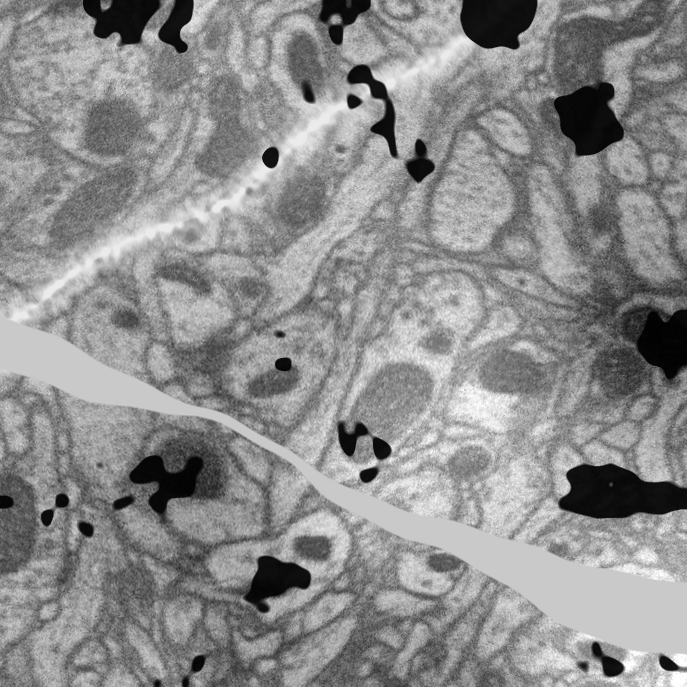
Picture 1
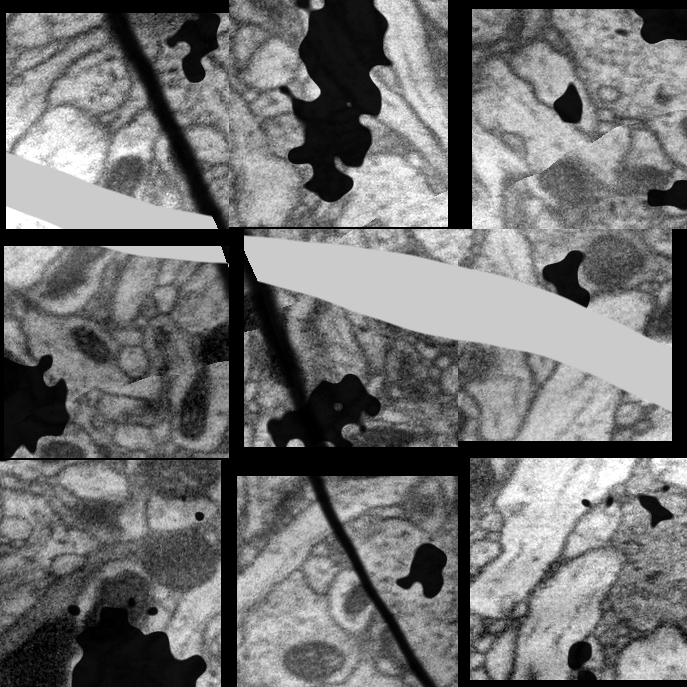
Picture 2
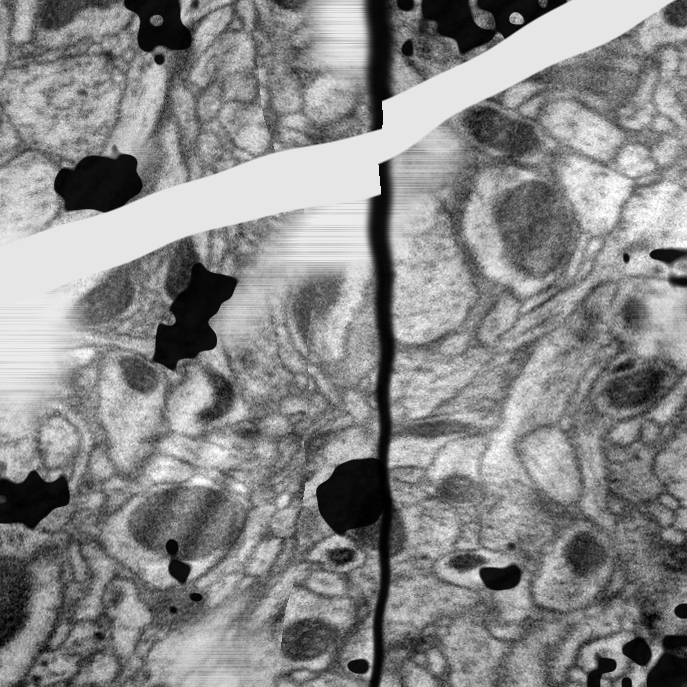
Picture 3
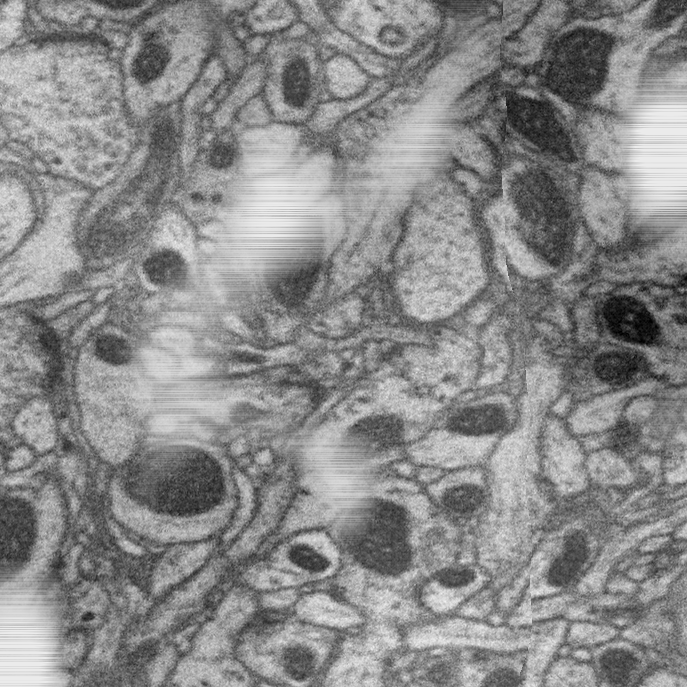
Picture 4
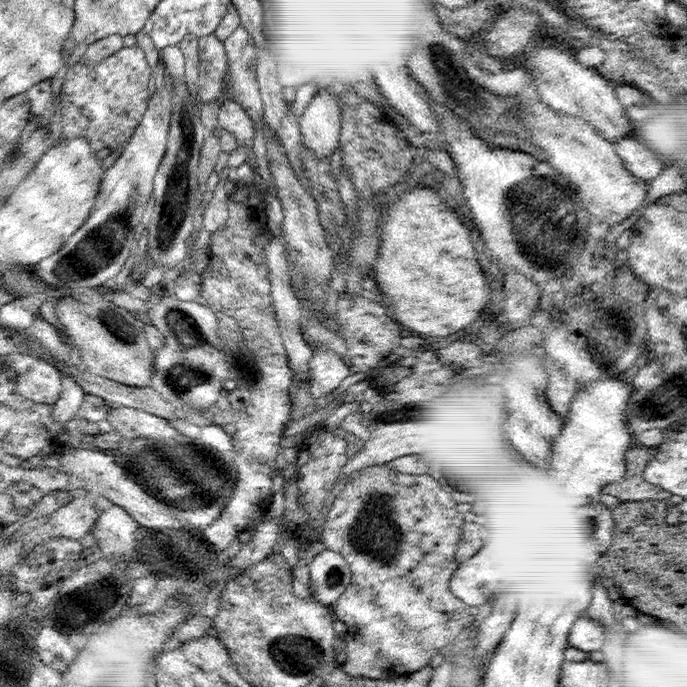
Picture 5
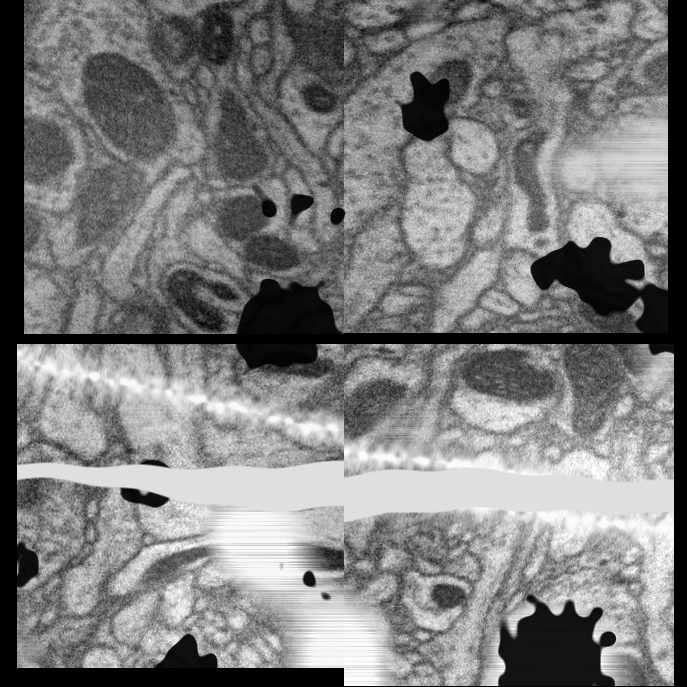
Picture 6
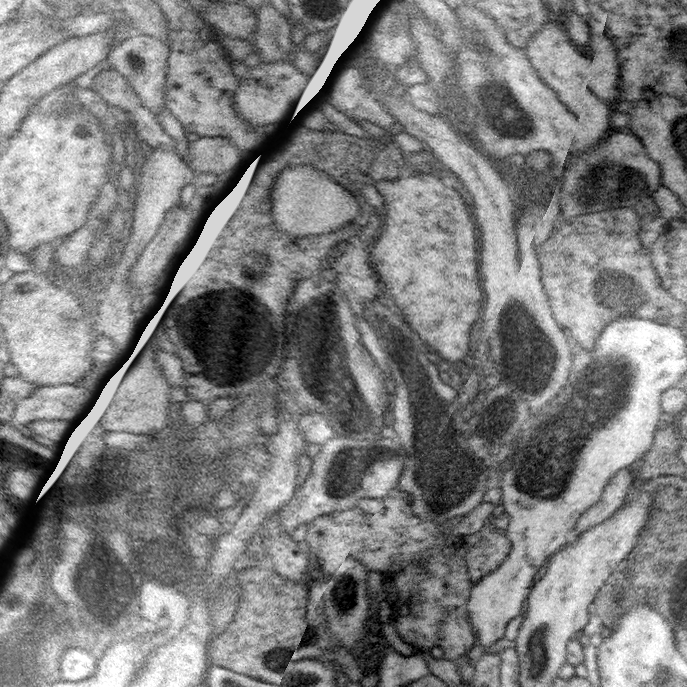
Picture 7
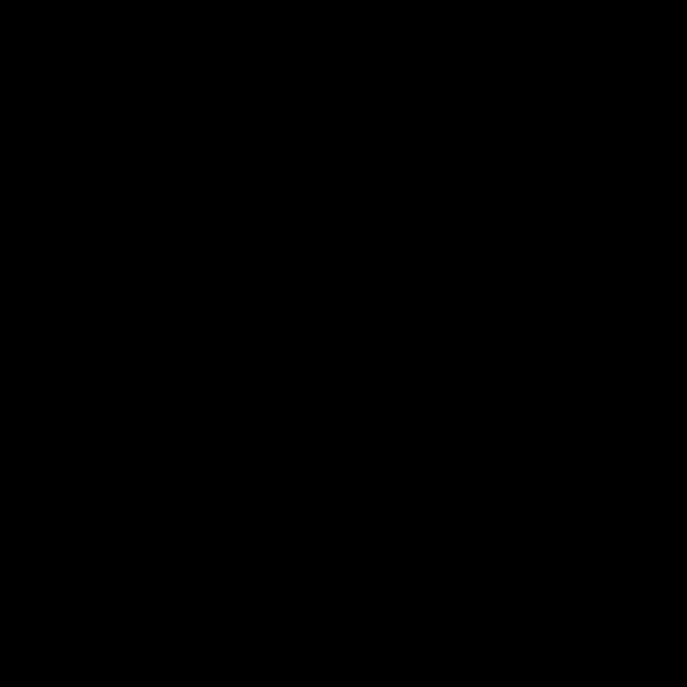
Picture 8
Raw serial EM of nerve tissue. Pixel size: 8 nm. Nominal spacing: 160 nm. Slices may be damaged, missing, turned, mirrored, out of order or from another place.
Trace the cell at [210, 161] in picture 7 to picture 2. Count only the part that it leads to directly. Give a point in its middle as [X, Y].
[212, 148]

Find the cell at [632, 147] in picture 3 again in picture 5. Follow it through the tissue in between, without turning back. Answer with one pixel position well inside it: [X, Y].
[642, 160]

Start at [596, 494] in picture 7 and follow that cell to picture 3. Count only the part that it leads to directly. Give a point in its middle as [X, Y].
[472, 571]

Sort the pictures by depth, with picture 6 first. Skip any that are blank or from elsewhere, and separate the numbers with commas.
6, 1, 4, 3, 5, 2, 7

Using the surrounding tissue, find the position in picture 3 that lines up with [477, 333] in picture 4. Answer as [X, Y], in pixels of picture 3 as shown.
[465, 346]

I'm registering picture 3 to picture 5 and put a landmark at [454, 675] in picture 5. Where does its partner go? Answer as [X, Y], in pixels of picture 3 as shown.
[459, 658]

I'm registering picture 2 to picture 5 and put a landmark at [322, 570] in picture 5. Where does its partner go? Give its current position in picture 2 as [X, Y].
[349, 578]

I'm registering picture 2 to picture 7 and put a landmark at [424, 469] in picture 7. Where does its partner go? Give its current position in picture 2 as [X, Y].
[404, 500]

